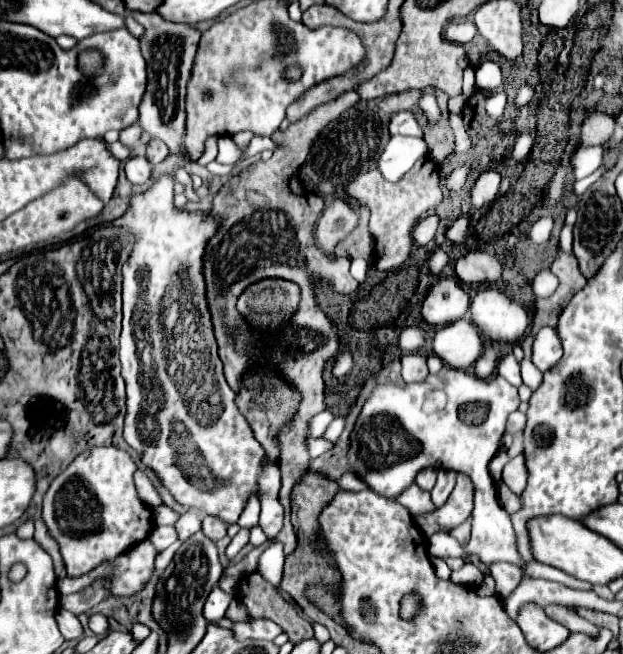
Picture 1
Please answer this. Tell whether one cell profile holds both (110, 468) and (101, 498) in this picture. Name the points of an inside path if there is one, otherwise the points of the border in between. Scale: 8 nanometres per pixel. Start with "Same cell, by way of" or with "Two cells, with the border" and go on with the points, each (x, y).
Same cell, by way of (99, 484)

